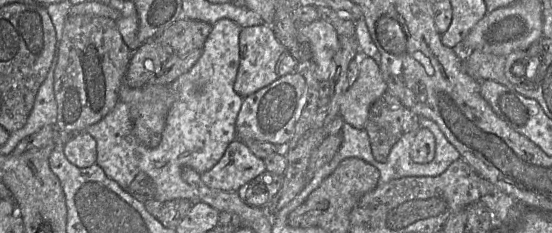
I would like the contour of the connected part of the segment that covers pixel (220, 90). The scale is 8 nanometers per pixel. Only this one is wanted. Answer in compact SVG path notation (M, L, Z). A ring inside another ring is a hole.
M228 18L219 19L212 25L197 62L190 70L169 84L174 94L174 102L168 112L161 141L157 147L148 148L139 142L134 135L129 106L122 101L118 101L104 118L86 129L97 143L96 163L109 178L116 181L124 190L130 191L130 184L139 172L146 173L152 179L155 184L155 193L153 196L135 196L140 201L145 202L149 199L157 201L174 199L197 201L196 191L181 177L182 168L187 166L199 174L205 173L220 161L228 145L237 139L236 119L244 99L233 88L240 63L240 31L241 27L234 21Z

